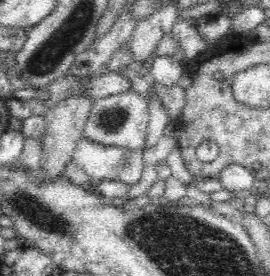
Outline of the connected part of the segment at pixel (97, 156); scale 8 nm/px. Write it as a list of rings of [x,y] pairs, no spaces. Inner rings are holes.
[[[86,136],[79,138],[72,159],[90,176],[90,180],[100,182],[120,180],[133,185],[139,182],[143,172],[142,150],[105,146]]]

